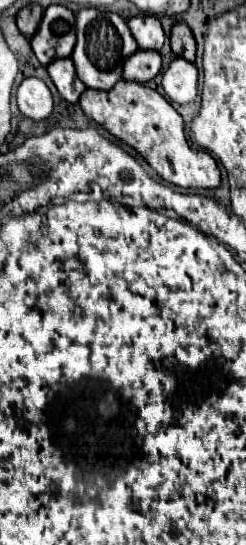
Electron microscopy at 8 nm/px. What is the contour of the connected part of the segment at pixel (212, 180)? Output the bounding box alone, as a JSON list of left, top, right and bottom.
[80,79,220,189]

